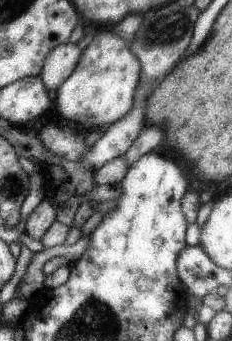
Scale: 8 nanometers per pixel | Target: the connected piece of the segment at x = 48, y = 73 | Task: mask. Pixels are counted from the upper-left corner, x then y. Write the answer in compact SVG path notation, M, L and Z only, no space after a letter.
M68 42L56 45L44 57L39 77L48 90L56 90L72 74L80 53L81 50L76 47L76 44Z

